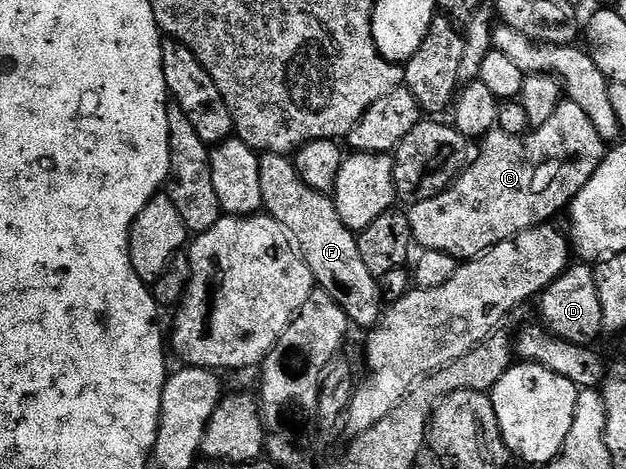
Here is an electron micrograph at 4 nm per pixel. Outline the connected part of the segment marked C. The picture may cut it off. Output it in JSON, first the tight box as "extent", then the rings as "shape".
{"extent":[408,100,605,262],"shape":[[[564,100],[559,103],[557,112],[547,123],[534,127],[530,132],[523,135],[527,146],[515,146],[517,137],[509,136],[508,133],[501,133],[498,130],[487,135],[482,141],[483,151],[478,151],[477,157],[472,161],[462,174],[451,183],[450,188],[443,190],[435,197],[429,200],[414,203],[408,211],[410,220],[410,228],[412,239],[420,249],[431,251],[445,252],[449,256],[453,256],[456,260],[464,262],[476,258],[478,255],[484,254],[489,248],[495,247],[499,243],[503,243],[507,239],[518,238],[521,232],[525,232],[534,226],[541,226],[555,220],[559,213],[566,211],[570,207],[571,201],[574,200],[581,192],[581,188],[585,188],[585,184],[589,184],[589,180],[593,176],[593,172],[597,172],[597,168],[603,163],[605,153],[605,143],[599,133],[593,128],[593,120],[589,120],[589,116],[585,116],[585,111],[580,108],[576,102]]]}

